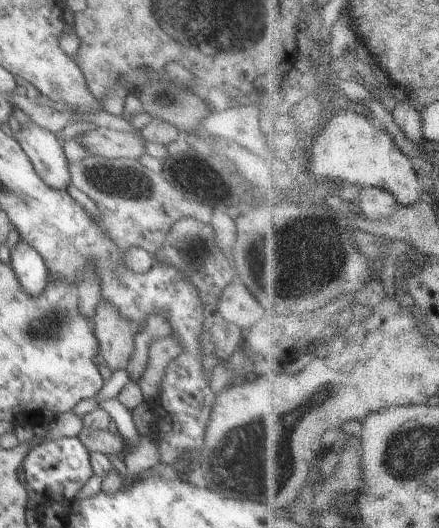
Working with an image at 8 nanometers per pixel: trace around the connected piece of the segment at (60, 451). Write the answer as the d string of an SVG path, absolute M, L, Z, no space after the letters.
M63 437L57 441L38 444L28 450L23 459L23 482L28 489L43 495L48 502L73 500L94 474L90 453L78 437Z

